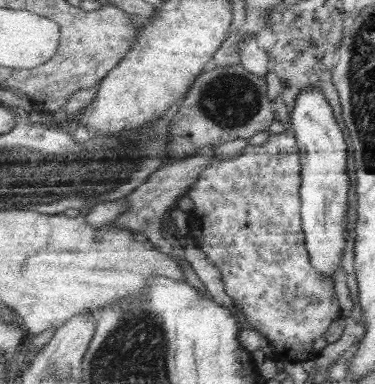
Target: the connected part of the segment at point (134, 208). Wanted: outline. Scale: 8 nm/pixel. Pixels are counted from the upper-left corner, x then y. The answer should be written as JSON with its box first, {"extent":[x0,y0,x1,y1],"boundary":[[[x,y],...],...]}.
{"extent":[113,144,218,295],"boundary":[[[214,144],[214,146],[206,146],[205,148],[198,150],[198,153],[192,157],[173,162],[172,164],[167,163],[163,168],[153,171],[150,179],[129,195],[128,211],[124,212],[113,224],[115,227],[131,229],[135,233],[145,232],[149,240],[153,244],[156,244],[156,247],[159,250],[174,259],[177,259],[182,264],[183,273],[187,276],[187,280],[185,280],[186,283],[197,288],[203,295],[207,295],[208,293],[205,284],[198,276],[195,267],[189,262],[189,259],[187,257],[181,258],[181,256],[175,252],[173,242],[168,241],[163,226],[167,215],[177,206],[177,202],[181,200],[180,198],[187,195],[192,189],[192,186],[197,184],[199,177],[204,173],[204,170],[207,167],[210,167],[213,164],[213,161],[217,156],[218,146]]]}

